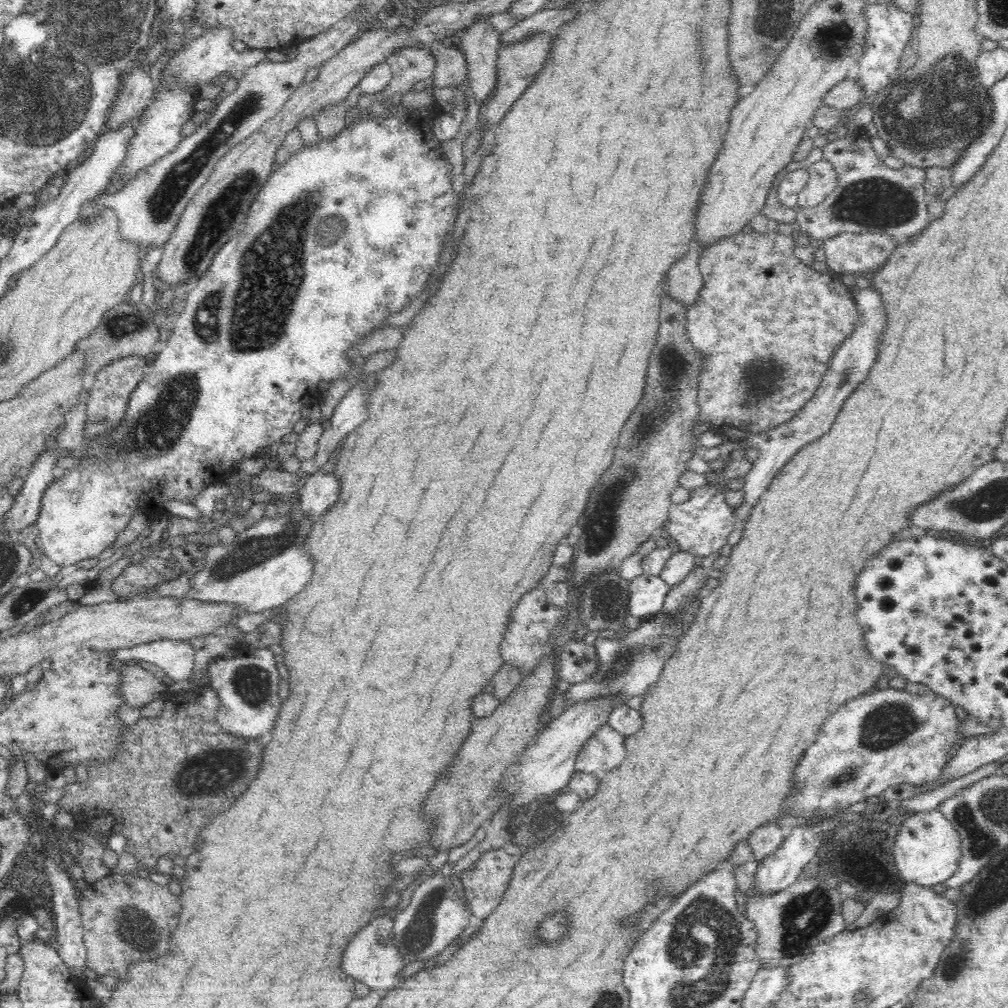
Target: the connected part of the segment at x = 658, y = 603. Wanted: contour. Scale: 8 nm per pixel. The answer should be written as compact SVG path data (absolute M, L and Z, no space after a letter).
M642 574L629 582L630 615L653 616L662 610L669 586L659 576Z

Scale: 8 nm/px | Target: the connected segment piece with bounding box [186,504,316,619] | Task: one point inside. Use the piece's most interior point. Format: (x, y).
(265, 566)

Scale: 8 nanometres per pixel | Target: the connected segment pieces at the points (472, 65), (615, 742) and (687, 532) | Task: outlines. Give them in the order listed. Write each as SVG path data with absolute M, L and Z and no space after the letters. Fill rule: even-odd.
M484 17L475 20L471 25L468 25L458 38L460 43L458 49L463 53L466 62L469 64L467 74L468 88L474 93L475 99L480 107L495 91L498 50L500 48L499 36L500 33L490 25L488 17Z
M608 723L603 724L579 750L575 771L605 774L616 768L626 753L626 736L612 730Z
M703 485L693 488L690 493L690 498L685 502L669 506L663 534L671 539L676 550L689 552L700 559L722 548L727 544L730 532L735 528L742 529L744 525L737 521L734 508L725 501L724 491Z

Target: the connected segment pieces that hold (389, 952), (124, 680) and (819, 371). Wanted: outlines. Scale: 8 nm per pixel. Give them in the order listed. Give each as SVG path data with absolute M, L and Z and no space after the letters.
M382 912L382 918L372 920L352 938L352 942L344 952L340 968L344 970L346 976L366 984L371 991L388 991L398 986L399 972L406 966L398 950L393 944L393 918Z
M119 663L120 688L118 693L124 704L132 708L144 708L152 700L163 697L168 686L159 681L152 673L138 665Z
M772 227L768 233L760 233L754 230L744 233L740 230L738 234L728 236L728 238L720 238L712 246L701 250L699 269L704 286L700 289L699 297L694 301L694 304L687 307L685 334L692 342L694 349L702 353L702 357L704 357L698 386L699 420L704 424L708 424L710 430L724 435L725 438L748 438L750 434L756 435L760 432L768 432L768 430L792 420L816 395L823 379L822 376L826 374L828 366L830 366L830 358L832 358L834 350L838 350L840 344L850 334L854 333L854 329L858 328L858 324L860 324L858 309L854 297L851 295L849 280L846 280L839 273L830 272L829 270L820 272L812 266L806 265L794 255L795 245L796 240L792 234L779 234L778 230Z

